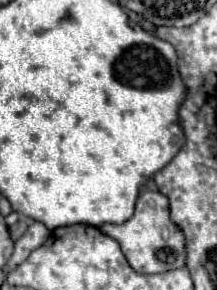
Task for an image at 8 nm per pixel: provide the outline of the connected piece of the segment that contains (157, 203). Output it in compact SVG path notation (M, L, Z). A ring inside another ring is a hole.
M144 190L140 192L136 200L136 210L130 220L124 224L102 224L98 230L110 238L114 238L128 264L136 272L144 274L154 274L154 272L166 272L166 270L176 270L186 264L186 250L184 250L184 238L178 226L170 222L170 210L168 210L168 198L160 192L150 192Z

